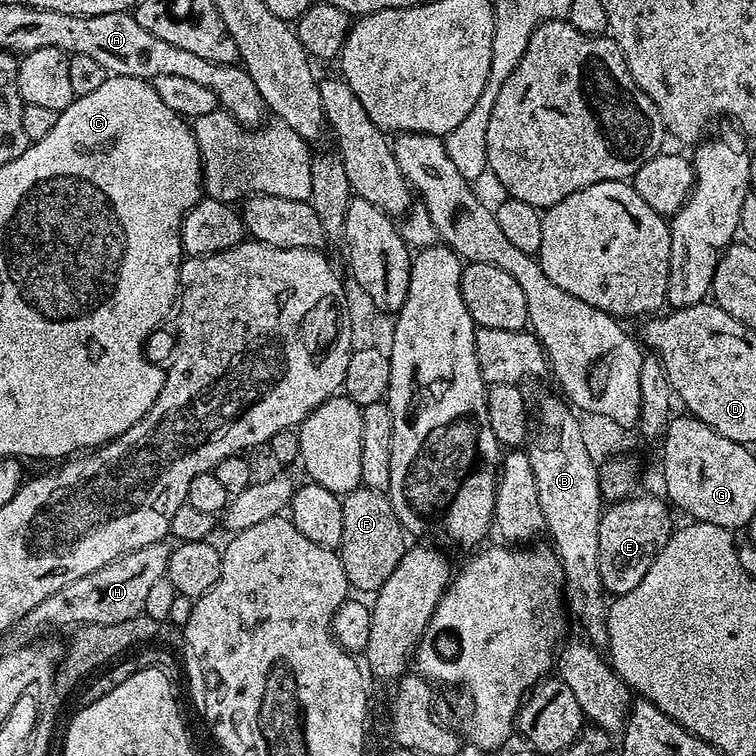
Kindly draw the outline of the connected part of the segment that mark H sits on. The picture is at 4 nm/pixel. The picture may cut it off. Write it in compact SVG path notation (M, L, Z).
M161 542L142 546L140 550L134 550L125 556L119 556L114 562L102 566L102 570L94 570L94 574L86 574L86 578L78 578L78 582L70 582L70 586L62 586L58 594L50 594L46 602L38 602L30 614L26 614L20 619L19 624L14 629L14 635L17 636L19 643L31 643L35 636L40 636L43 632L48 632L51 628L64 628L67 624L71 626L86 625L92 623L116 623L124 622L126 619L133 619L135 616L143 613L146 604L146 594L149 593L150 586L166 576L168 570L169 545Z

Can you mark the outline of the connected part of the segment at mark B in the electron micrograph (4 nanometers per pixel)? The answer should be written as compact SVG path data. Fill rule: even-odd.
M546 397L540 404L540 430L533 435L527 447L531 470L537 483L538 502L542 509L547 535L550 534L554 551L563 567L566 602L582 624L587 641L597 649L605 649L609 642L608 596L598 574L598 530L603 516L604 499L600 492L597 474L599 467L584 445L579 415L559 397Z

